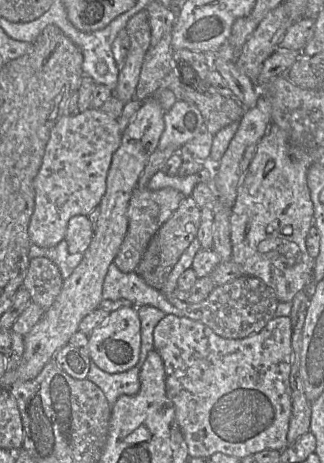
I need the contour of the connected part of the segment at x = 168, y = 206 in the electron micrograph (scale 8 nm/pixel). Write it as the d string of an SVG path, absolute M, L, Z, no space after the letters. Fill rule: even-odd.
M136 186L132 192L128 209L128 230L121 247L114 259L117 267L125 273L134 272L138 267L151 239L159 228L179 207L185 195L172 187L151 190L148 186Z

